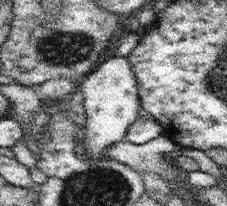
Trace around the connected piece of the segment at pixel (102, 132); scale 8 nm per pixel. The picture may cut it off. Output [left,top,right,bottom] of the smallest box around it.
[81,55,144,157]

